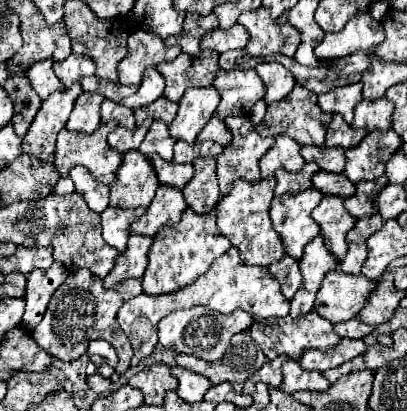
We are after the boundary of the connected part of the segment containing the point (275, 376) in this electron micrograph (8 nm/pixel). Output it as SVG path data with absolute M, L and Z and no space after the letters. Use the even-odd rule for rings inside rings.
M276 358L272 362L266 362L258 372L254 372L246 382L244 382L244 390L242 394L250 394L252 390L256 390L256 382L264 382L268 386L280 386L282 384L282 372L280 372L280 366L282 366L284 358Z

